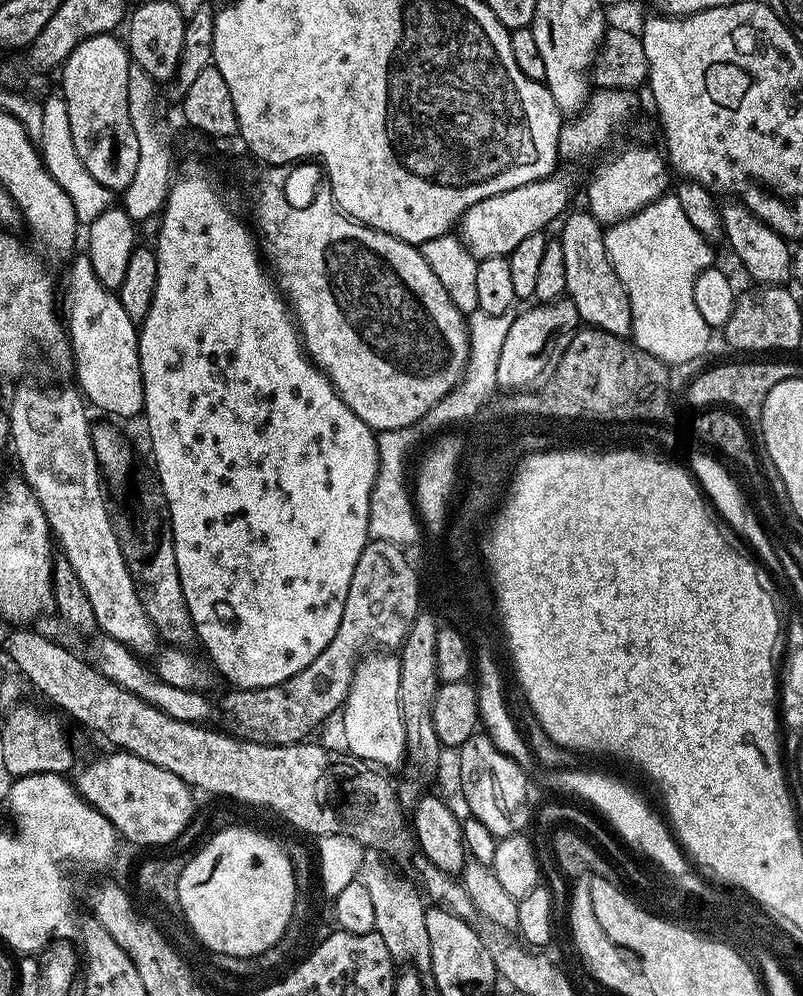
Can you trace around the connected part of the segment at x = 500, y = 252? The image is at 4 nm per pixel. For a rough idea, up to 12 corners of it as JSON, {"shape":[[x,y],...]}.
{"shape":[[553,174],[494,194],[458,225],[477,261],[508,257],[569,211]]}

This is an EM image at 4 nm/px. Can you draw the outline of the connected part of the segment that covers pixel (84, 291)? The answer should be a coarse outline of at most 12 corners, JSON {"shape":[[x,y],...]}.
{"shape":[[87,255],[63,293],[75,383],[93,409],[144,411],[138,324]]}

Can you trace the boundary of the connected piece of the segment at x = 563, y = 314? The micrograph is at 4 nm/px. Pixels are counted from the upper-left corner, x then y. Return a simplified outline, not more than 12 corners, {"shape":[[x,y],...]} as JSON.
{"shape":[[567,298],[513,315],[497,389],[549,371],[582,321]]}

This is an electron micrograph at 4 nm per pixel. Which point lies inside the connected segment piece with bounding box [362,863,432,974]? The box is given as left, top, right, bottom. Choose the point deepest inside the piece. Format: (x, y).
(399, 915)

